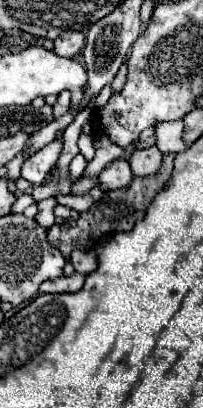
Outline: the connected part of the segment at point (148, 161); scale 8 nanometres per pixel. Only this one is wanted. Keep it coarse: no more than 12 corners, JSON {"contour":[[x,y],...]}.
{"contour":[[156,146],[134,150],[132,174],[146,178],[160,172],[164,156]]}

